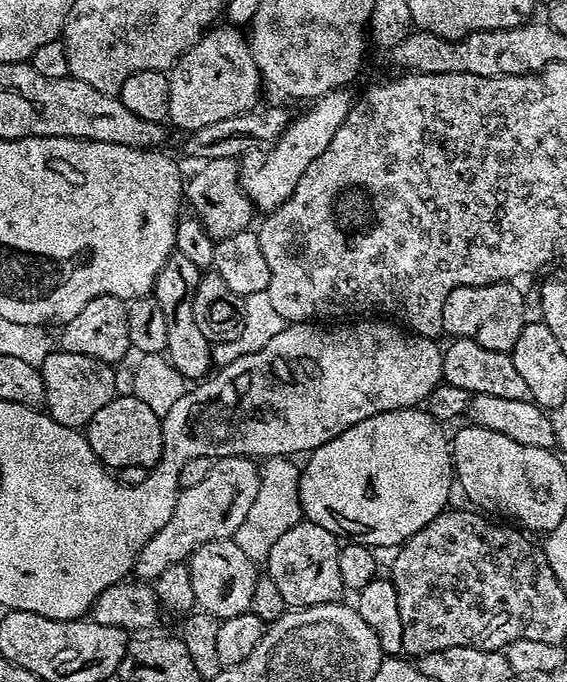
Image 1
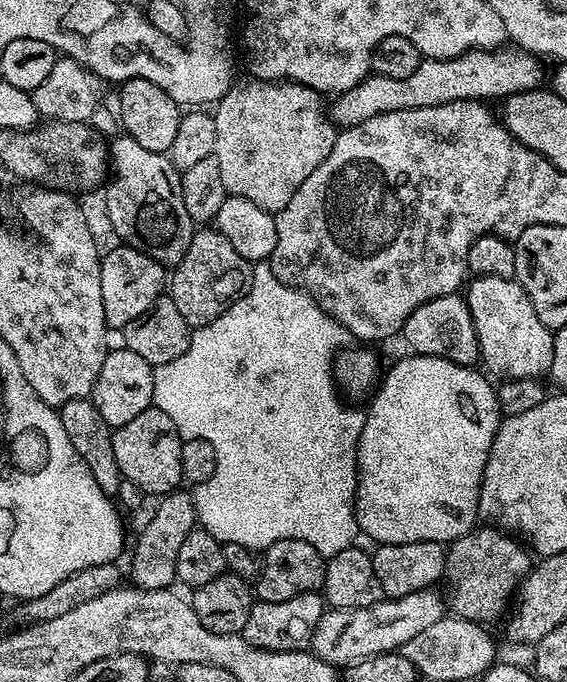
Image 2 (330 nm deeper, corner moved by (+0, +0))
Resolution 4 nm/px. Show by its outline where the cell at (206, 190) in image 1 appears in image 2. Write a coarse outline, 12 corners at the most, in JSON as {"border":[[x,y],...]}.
{"border":[[247,79],[215,105],[228,195],[275,214],[338,132],[325,97]]}

